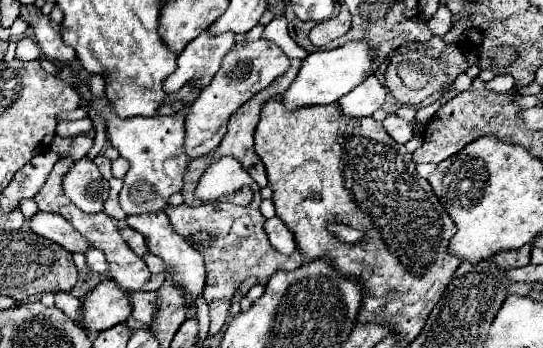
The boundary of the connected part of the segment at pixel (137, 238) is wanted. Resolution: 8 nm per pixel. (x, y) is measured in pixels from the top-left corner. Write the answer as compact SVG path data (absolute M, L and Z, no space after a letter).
M122 228L120 230L122 234L124 234L124 240L126 240L126 244L134 250L134 254L138 254L140 258L144 258L146 254L148 254L148 248L146 248L146 244L144 244L144 238L140 236L140 232L136 232L136 230L132 230L132 228Z

